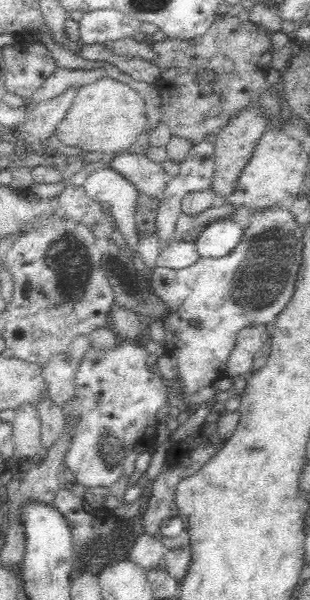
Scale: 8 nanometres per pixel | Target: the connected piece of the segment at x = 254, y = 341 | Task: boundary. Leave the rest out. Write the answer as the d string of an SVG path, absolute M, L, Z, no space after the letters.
M254 324L243 327L237 333L237 341L232 349L232 355L226 365L226 375L229 378L236 378L252 367L256 352L269 341L268 327L266 324Z

